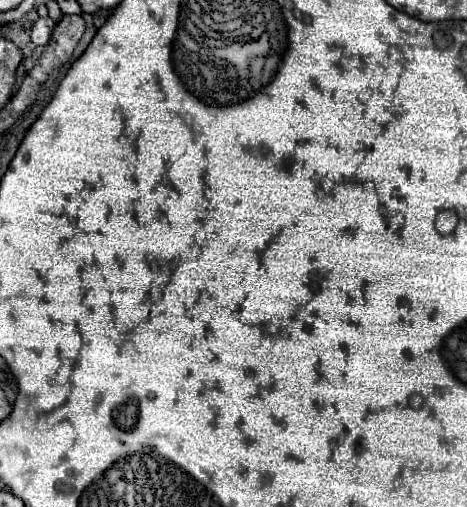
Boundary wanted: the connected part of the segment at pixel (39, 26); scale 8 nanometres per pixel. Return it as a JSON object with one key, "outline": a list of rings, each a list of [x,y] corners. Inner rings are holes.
{"outline":[[[46,17],[46,19],[38,19],[36,23],[34,23],[34,27],[32,27],[32,43],[34,45],[46,45],[48,41],[50,41],[50,35],[52,35],[52,31],[54,31],[54,21],[50,19],[50,17]]]}

